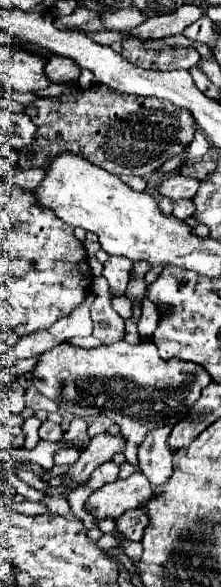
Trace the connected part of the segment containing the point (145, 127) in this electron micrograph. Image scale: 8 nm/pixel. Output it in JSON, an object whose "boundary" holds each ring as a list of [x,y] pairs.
{"boundary":[[[94,84],[86,92],[76,88],[56,98],[40,98],[26,106],[26,114],[36,124],[38,136],[32,148],[18,152],[18,166],[22,170],[46,170],[50,168],[52,160],[60,156],[60,152],[70,152],[116,176],[132,174],[146,178],[166,160],[184,152],[196,134],[196,120],[186,108],[172,104],[164,106],[156,98],[140,98],[116,92],[106,84]]]}

